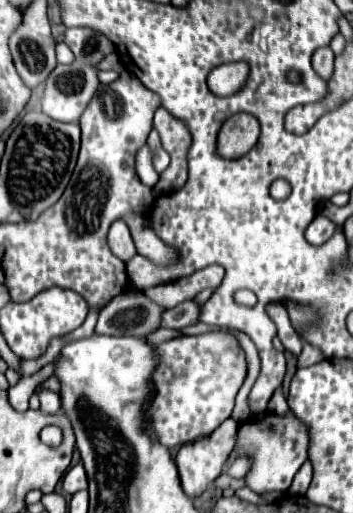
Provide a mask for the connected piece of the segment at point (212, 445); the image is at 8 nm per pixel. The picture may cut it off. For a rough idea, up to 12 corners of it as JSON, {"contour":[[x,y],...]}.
{"contour":[[237,421],[183,445],[175,457],[189,497],[213,483],[235,445]]}

